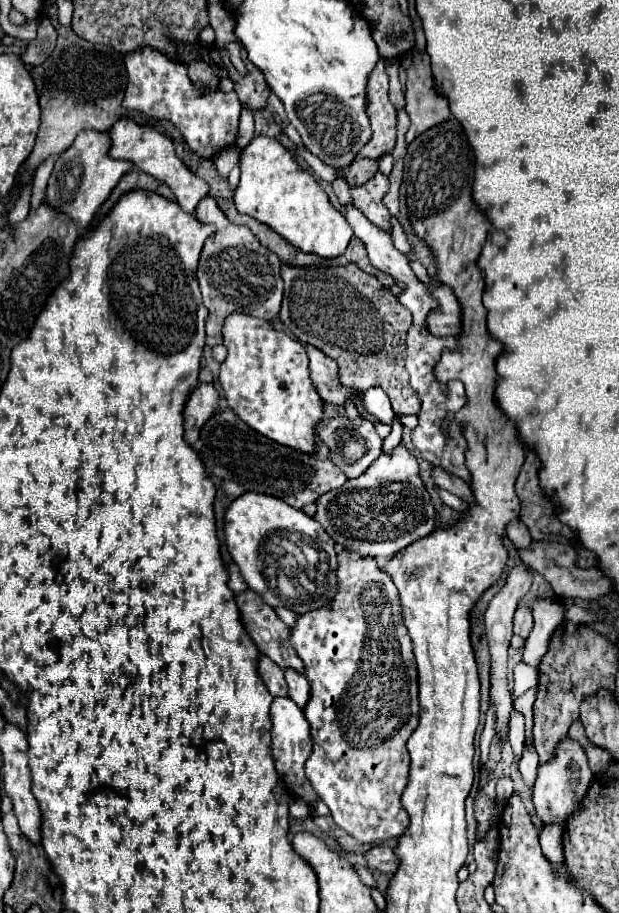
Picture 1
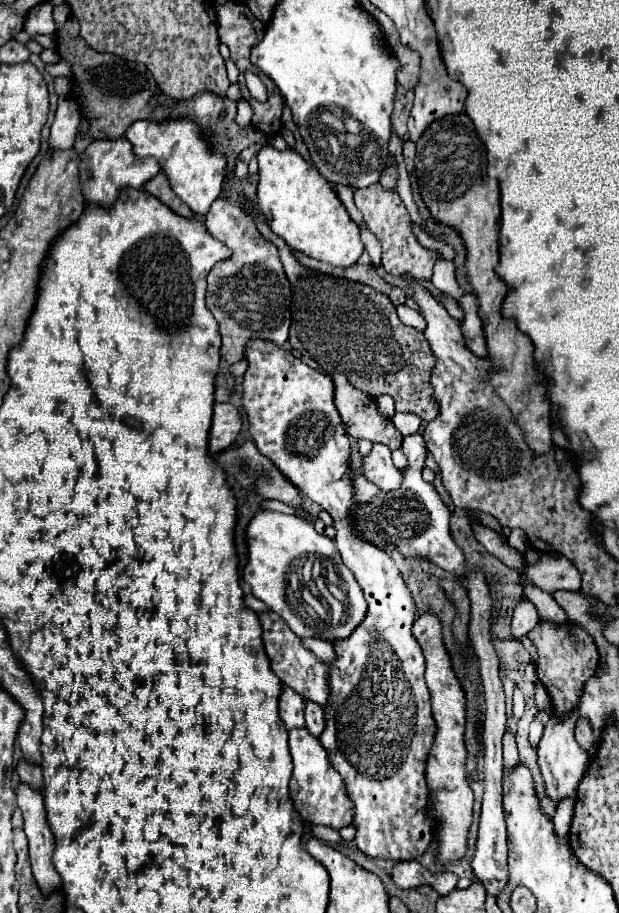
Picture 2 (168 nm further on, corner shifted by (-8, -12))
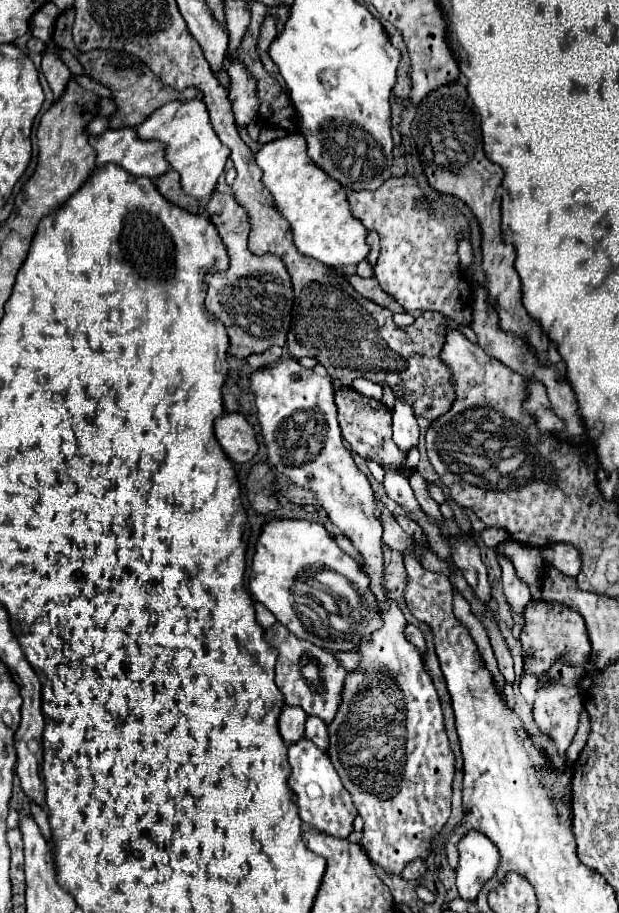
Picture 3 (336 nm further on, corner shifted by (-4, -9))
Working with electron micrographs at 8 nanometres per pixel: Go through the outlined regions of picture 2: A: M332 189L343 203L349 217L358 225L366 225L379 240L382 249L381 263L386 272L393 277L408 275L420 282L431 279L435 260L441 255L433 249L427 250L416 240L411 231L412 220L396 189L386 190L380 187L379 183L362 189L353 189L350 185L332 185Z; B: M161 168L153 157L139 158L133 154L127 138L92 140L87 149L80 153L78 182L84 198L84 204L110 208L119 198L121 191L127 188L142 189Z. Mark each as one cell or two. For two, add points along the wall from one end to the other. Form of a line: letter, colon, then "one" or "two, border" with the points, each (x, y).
A: two, border (354, 189), (354, 206), (361, 215), (363, 223)
B: one

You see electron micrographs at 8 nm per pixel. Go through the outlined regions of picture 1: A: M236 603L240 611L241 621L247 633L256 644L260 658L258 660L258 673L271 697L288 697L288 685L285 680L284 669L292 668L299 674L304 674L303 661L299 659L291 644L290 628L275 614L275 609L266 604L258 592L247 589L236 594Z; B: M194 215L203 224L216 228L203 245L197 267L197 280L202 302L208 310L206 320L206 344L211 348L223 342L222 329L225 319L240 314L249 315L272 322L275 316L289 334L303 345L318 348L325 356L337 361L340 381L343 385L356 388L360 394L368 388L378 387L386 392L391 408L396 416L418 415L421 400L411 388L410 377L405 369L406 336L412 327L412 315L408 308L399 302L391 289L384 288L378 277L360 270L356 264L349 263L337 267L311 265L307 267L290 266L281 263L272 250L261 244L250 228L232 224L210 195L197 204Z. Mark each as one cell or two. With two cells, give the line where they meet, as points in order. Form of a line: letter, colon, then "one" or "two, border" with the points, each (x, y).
A: two, border (260, 655), (266, 655), (283, 669)
B: two, border (282, 263), (279, 266), (279, 273), (283, 283), (283, 291), (278, 314)

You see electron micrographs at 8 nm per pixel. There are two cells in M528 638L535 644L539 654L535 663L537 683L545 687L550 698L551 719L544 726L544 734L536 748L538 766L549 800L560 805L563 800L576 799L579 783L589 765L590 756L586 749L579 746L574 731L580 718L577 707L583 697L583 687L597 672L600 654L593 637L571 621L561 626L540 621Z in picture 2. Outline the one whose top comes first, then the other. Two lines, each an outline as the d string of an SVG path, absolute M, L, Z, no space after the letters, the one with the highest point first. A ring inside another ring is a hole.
M540 621L528 638L535 644L538 652L537 683L540 683L550 698L549 713L564 718L578 707L583 697L583 687L599 668L600 654L593 637L576 624L564 623L554 626L549 622Z
M577 708L564 718L552 714L550 717L548 724L544 726L544 734L536 752L547 796L550 801L560 805L563 800L576 799L578 786L587 770L590 756L586 749L579 746L574 736L577 719L580 718Z

